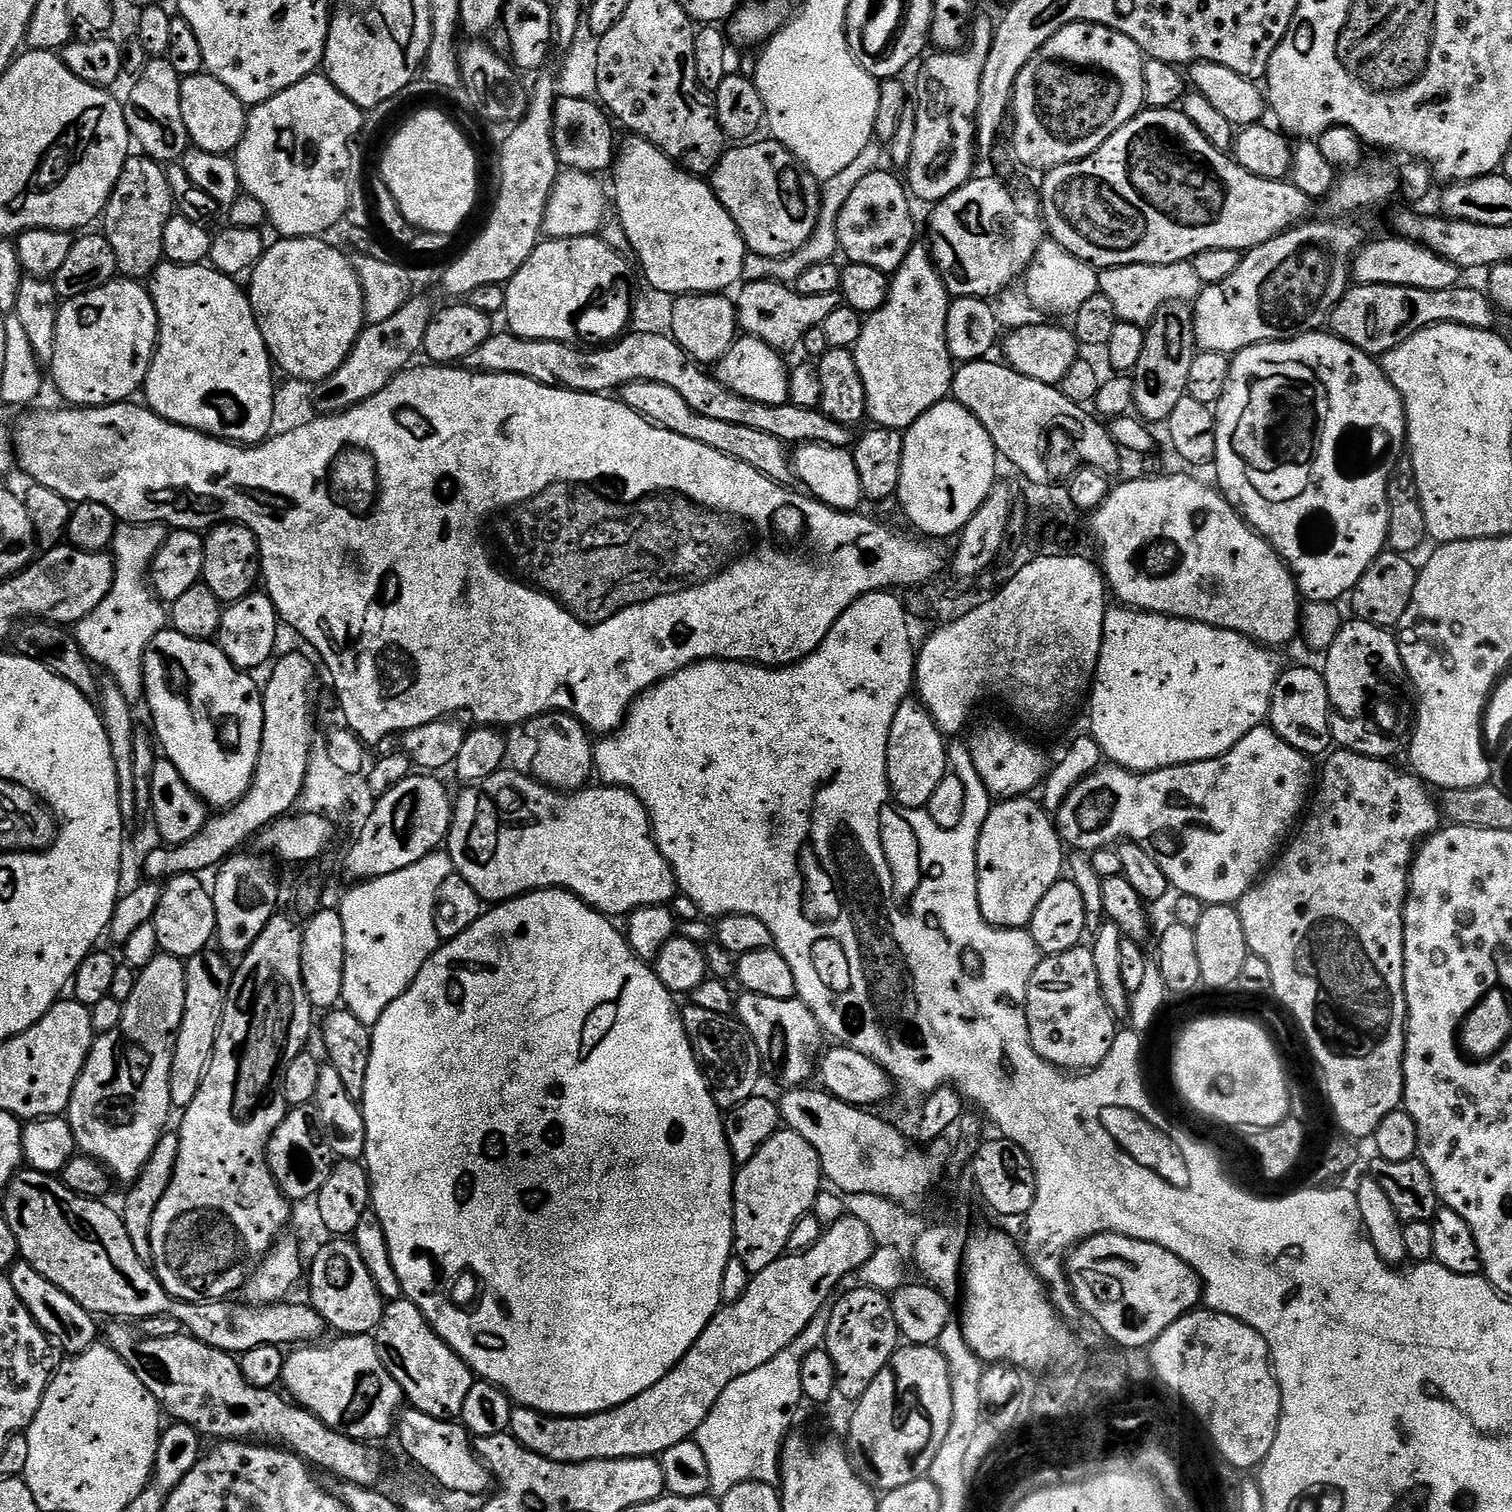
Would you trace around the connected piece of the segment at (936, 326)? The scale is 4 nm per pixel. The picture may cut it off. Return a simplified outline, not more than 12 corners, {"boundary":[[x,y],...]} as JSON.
{"boundary":[[927,243],[854,349],[867,419],[906,430],[951,393],[948,291]]}

